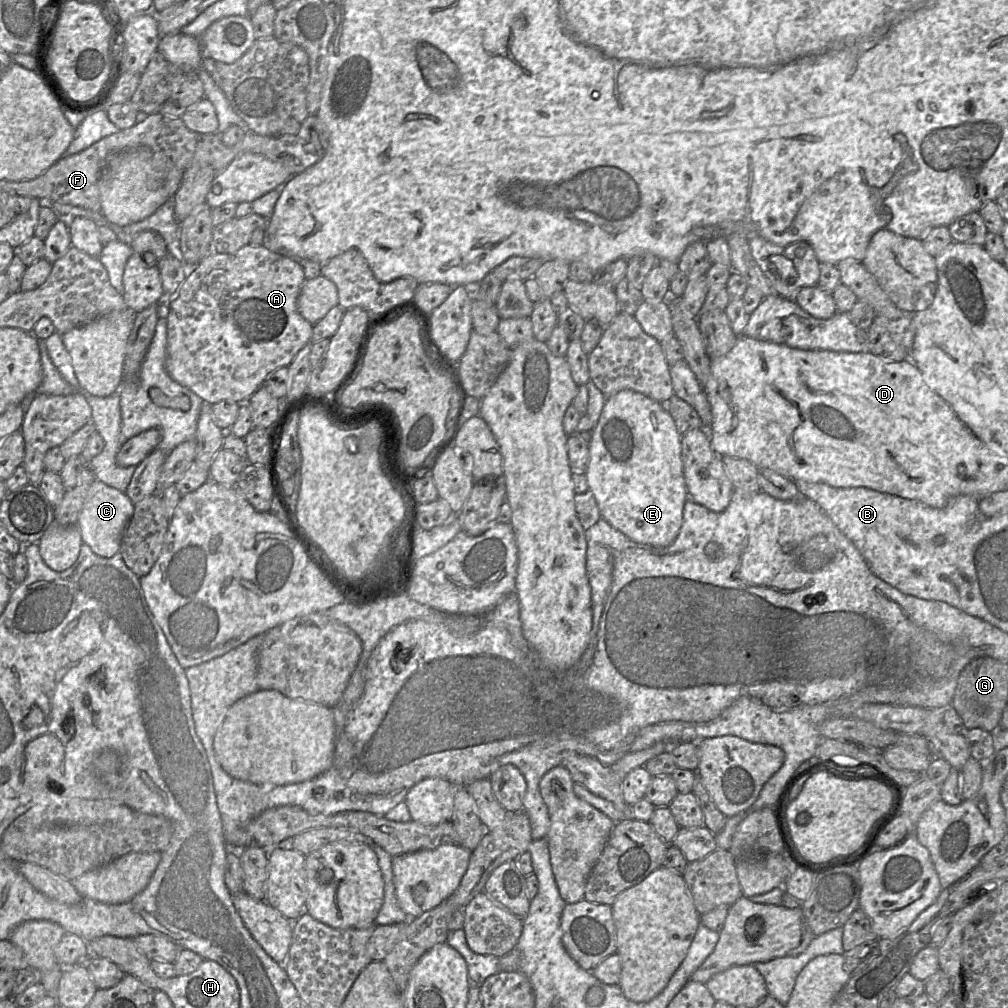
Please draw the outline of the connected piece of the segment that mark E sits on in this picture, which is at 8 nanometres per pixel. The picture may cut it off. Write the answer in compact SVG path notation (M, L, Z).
M621 390L611 396L608 396L601 411L599 420L592 431L591 440L589 442L589 461L585 475L589 489L593 493L597 502L601 517L629 539L639 544L654 547L666 547L675 540L683 522L683 510L685 502L688 499L688 491L685 483L681 458L681 434L677 430L674 419L667 410L667 406L633 390Z

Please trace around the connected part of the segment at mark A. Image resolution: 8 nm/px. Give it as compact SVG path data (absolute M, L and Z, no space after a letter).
M245 245L234 254L212 252L205 256L196 265L193 271L185 278L177 293L167 301L167 349L165 369L168 375L180 385L188 388L205 403L215 404L222 400L233 400L237 403L246 403L250 396L263 385L267 375L282 366L288 366L298 351L311 341L312 327L297 310L297 297L305 281L301 265L293 258L272 252L263 245Z

